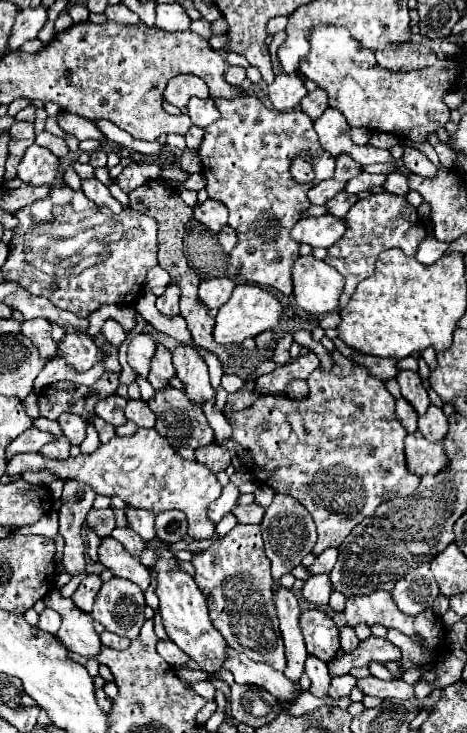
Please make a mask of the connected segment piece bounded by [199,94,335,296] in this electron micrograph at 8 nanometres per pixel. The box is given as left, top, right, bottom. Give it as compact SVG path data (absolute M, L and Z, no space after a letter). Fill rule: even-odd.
M247 94L239 98L219 98L215 100L215 106L221 118L205 128L205 136L199 146L199 158L203 164L203 176L207 180L205 190L209 192L211 200L219 200L221 204L227 206L229 226L237 232L237 238L239 238L235 248L229 254L231 264L245 280L261 288L275 288L281 294L289 296L293 292L291 266L299 256L299 242L291 240L289 232L295 226L295 222L301 218L299 216L301 210L311 206L307 198L307 190L313 184L319 184L321 180L331 178L335 170L335 158L319 146L317 134L313 130L313 122L301 110L291 110L291 112L267 110L257 96L247 96ZM303 150L305 154L311 154L311 162L313 162L315 178L311 180L311 184L295 182L293 176L289 174L289 168L291 168L289 160L293 160L293 156L297 156L299 152L303 154Z

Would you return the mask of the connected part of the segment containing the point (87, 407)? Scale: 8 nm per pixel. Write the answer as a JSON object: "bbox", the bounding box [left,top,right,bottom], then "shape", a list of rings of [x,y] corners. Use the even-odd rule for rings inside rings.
{"bbox":[39,372,119,424],"shape":[[[105,372],[93,386],[61,386],[61,382],[49,384],[43,388],[39,396],[39,414],[47,420],[57,420],[59,414],[69,412],[77,414],[85,420],[85,424],[91,424],[91,418],[95,416],[95,404],[107,396],[111,396],[119,386],[119,374]]]}

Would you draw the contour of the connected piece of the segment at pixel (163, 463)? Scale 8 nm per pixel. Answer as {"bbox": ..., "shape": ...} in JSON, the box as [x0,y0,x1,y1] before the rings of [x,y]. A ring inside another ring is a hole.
{"bbox":[7,428,221,540],"shape":[[[139,428],[137,434],[127,438],[115,436],[109,444],[99,446],[89,456],[55,460],[43,456],[41,452],[33,452],[33,454],[17,454],[15,458],[11,458],[11,462],[7,462],[7,474],[11,476],[23,474],[27,470],[33,472],[47,470],[57,480],[75,478],[79,482],[89,484],[97,494],[119,496],[125,504],[151,510],[153,514],[163,510],[181,510],[187,516],[187,534],[193,540],[209,540],[215,534],[215,524],[209,522],[207,508],[213,500],[219,498],[221,484],[207,466],[177,456],[177,452],[167,444],[165,438],[159,436],[155,428],[151,430]]]}

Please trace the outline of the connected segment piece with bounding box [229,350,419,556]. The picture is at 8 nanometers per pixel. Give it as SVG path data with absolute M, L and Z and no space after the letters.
M337 350L331 352L331 358L333 358L333 368L329 372L325 372L321 366L315 370L315 374L311 374L309 378L309 396L307 400L303 402L295 402L291 398L285 398L283 394L279 396L271 396L271 394L265 394L261 396L257 402L253 402L251 408L247 410L241 410L241 412L235 412L229 420L233 432L231 432L231 440L235 440L253 460L253 478L257 482L263 482L267 486L271 486L277 494L287 494L287 496L293 496L297 502L301 502L309 514L313 516L315 524L317 524L317 542L315 542L315 548L313 548L313 554L319 556L323 550L327 548L337 548L341 546L341 542L349 536L349 532L367 516L371 516L375 512L375 508L381 504L381 502L387 502L391 498L399 498L399 496L407 496L411 494L417 486L419 486L419 476L411 474L407 470L407 464L405 464L405 454L403 454L403 440L407 436L405 428L399 426L399 422L395 422L395 400L393 396L387 392L385 388L385 382L371 376L369 370L345 356L341 356Z

